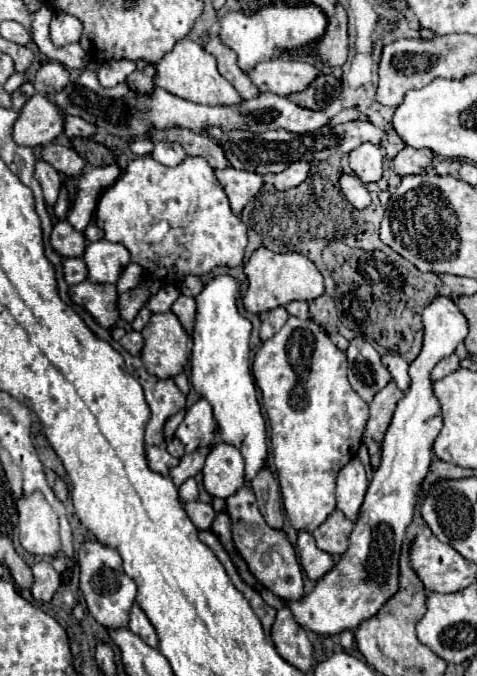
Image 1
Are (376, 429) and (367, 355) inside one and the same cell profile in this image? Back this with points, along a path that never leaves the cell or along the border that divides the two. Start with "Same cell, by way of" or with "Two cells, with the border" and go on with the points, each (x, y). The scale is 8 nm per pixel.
Two cells, with the border (369, 403), (388, 382), (392, 381)

